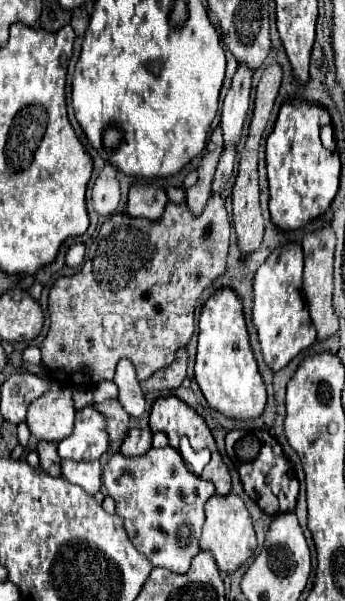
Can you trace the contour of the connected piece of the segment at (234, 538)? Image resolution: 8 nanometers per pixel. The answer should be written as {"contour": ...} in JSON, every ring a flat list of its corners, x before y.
{"contour":[[214,493,206,501,206,523,202,527,202,537,200,537,200,547,212,551,218,569,226,573,234,573,246,559,250,559,256,551,256,533,252,527,252,517,242,501,242,497,228,493,228,495,218,495]]}

